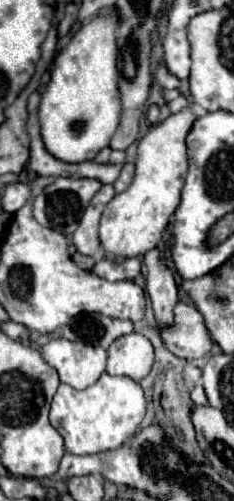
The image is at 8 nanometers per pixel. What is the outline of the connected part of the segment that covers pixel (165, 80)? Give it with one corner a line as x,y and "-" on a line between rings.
159,62
159,64
157,64
155,78
157,78
157,82
161,84
161,88
179,88
177,76
173,76
173,74
165,68
165,62

